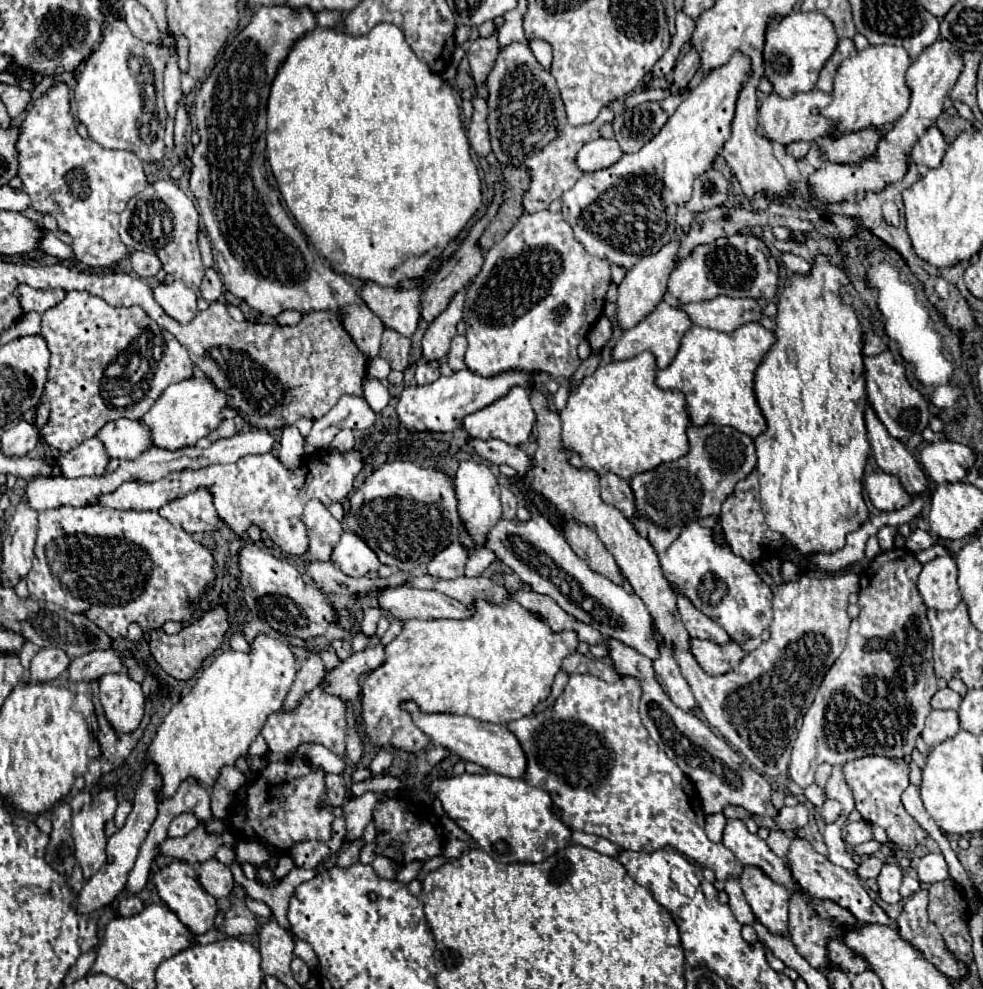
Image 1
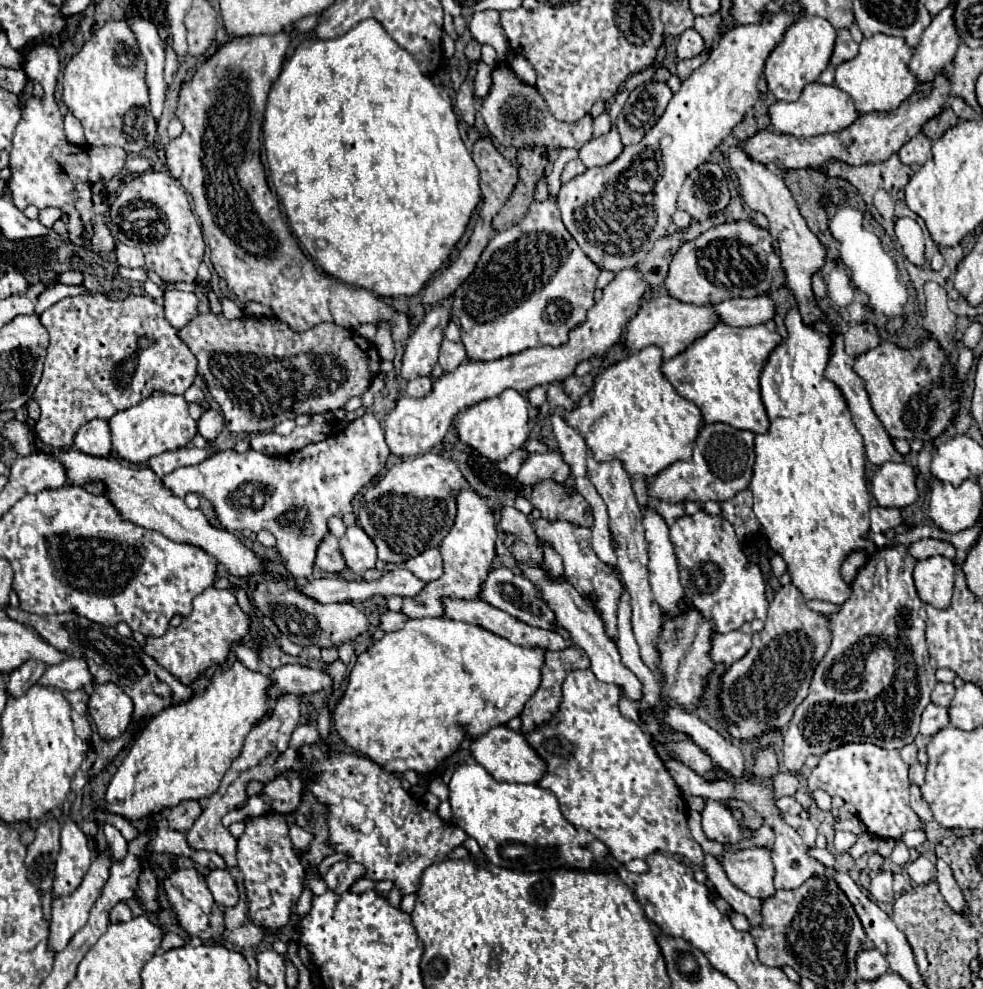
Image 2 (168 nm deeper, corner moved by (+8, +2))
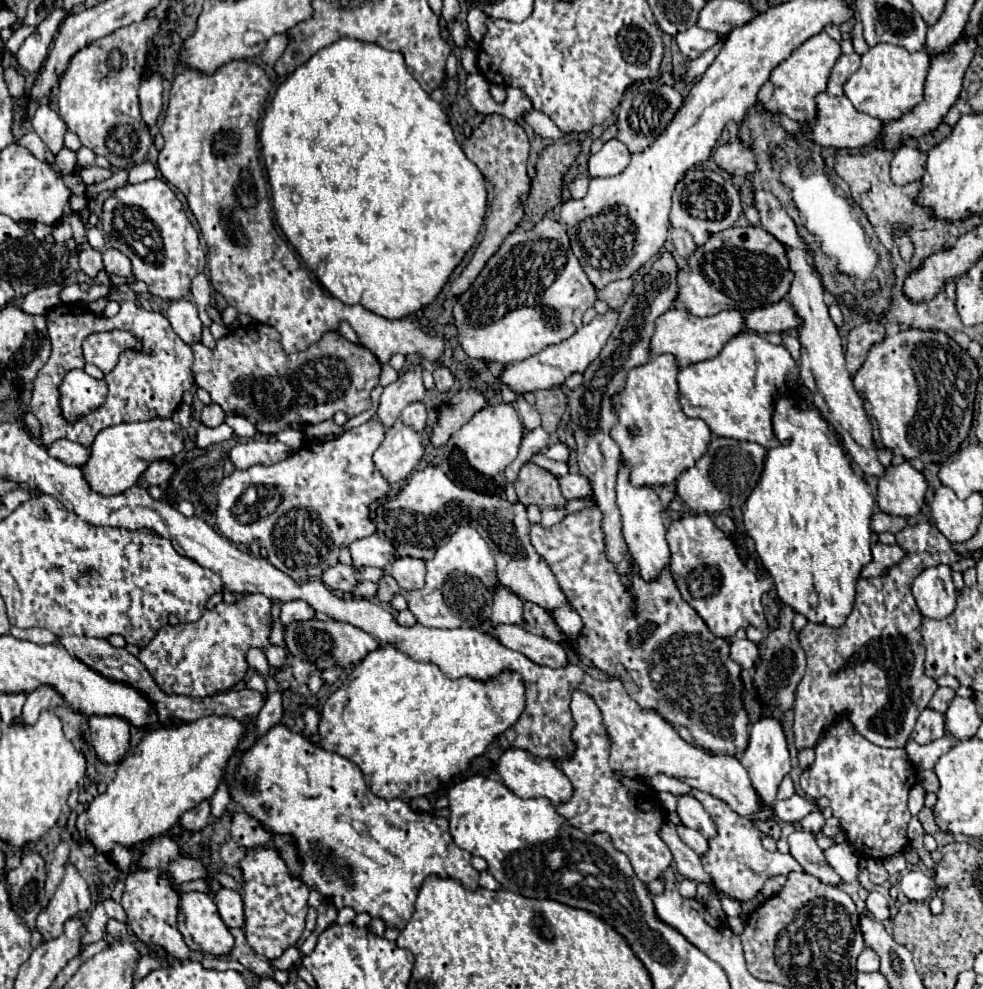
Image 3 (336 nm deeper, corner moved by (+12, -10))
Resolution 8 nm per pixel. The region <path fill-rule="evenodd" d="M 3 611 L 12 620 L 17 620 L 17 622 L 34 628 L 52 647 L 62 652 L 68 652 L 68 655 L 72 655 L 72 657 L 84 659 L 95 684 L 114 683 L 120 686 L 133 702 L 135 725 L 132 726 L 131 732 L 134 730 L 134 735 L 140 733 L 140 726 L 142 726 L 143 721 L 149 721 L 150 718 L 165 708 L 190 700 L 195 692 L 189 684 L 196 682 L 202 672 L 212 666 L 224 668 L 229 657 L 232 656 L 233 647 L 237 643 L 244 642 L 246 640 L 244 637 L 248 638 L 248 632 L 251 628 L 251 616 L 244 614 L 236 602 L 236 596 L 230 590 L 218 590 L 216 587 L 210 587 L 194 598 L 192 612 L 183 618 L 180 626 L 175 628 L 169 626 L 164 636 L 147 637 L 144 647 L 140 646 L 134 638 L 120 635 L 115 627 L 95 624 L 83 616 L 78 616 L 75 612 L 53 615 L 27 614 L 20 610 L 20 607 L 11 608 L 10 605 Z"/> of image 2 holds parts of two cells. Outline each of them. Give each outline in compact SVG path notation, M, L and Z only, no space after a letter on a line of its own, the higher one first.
M210 587L193 600L192 612L180 626L169 626L164 636L146 638L144 652L168 670L184 685L196 682L212 666L224 668L232 656L233 647L244 642L250 631L251 616L244 614L230 590Z
M10 605L3 611L12 620L34 628L52 647L68 652L72 657L84 659L95 684L114 683L120 686L133 702L135 725L132 726L131 732L134 730L134 735L140 733L143 721L149 721L165 708L184 703L195 695L190 685L182 684L178 678L146 654L144 647L134 638L120 635L115 627L95 624L75 612L53 615L27 614L20 610L20 607L11 608Z

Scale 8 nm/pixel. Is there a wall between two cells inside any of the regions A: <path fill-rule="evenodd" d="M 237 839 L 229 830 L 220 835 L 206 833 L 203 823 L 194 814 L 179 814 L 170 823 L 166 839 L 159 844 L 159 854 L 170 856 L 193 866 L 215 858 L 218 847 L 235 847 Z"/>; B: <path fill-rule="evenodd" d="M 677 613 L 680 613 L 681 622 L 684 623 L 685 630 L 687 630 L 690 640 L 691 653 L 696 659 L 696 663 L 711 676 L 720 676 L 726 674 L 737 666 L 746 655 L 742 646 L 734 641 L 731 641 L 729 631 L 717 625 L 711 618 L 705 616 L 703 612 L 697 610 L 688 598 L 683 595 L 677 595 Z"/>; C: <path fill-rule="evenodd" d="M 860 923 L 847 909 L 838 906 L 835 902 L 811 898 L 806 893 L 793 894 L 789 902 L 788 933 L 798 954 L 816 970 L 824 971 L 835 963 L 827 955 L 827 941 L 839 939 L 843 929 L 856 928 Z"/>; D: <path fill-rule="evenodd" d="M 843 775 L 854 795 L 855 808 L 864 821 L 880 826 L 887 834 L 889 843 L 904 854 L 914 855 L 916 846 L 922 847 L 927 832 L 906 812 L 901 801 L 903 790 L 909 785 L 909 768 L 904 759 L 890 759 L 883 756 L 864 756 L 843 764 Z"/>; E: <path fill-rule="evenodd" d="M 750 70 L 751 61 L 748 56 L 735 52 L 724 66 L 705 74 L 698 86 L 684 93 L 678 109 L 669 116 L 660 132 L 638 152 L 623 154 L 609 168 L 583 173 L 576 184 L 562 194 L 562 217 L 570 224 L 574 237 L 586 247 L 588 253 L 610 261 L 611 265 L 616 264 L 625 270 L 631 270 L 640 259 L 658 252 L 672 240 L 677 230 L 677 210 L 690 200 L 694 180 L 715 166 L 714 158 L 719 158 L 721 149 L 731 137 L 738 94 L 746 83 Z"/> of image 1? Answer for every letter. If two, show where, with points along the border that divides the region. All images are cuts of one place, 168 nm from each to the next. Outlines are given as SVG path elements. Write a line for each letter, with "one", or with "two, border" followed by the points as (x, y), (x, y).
A: two, border (201, 822), (183, 836), (167, 837)
B: two, border (690, 637), (707, 638), (720, 645), (731, 641)
C: one
D: one
E: one

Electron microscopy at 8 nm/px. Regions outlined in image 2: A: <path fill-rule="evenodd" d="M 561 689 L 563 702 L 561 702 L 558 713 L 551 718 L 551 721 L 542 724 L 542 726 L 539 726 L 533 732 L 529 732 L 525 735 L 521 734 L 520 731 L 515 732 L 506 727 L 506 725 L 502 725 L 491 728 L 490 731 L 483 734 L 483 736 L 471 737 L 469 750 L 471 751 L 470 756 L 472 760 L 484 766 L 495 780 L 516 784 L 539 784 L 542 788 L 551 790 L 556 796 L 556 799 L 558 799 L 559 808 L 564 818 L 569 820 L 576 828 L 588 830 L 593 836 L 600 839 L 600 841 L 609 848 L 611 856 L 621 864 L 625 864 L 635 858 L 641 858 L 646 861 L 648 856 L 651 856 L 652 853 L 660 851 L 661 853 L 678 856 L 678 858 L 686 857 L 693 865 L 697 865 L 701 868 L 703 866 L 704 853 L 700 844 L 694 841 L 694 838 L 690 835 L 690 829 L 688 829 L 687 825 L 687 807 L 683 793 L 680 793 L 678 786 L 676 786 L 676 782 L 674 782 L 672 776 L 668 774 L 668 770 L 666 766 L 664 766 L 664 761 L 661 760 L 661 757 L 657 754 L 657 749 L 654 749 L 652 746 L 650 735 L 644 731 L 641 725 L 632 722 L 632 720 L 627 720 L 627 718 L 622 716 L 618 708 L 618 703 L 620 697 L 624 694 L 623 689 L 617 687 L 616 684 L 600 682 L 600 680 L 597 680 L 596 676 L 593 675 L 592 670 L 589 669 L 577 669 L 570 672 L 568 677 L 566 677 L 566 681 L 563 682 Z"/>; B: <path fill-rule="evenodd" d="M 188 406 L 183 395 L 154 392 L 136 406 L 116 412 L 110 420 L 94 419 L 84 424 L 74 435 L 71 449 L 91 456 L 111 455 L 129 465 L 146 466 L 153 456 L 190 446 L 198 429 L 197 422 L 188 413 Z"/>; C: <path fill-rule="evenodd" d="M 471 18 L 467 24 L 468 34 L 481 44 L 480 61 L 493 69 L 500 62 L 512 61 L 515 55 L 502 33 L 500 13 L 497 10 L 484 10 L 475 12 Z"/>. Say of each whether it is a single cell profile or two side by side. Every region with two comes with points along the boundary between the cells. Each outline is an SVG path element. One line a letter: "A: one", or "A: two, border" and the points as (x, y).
A: two, border (525, 735), (524, 737), (529, 745), (546, 766), (546, 772), (539, 780), (539, 783)
B: two, border (107, 420), (111, 438), (111, 454)
C: two, border (481, 45), (488, 43), (500, 61)

